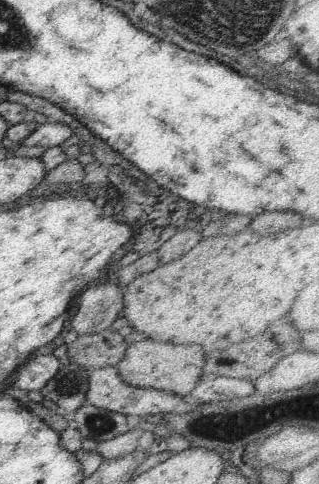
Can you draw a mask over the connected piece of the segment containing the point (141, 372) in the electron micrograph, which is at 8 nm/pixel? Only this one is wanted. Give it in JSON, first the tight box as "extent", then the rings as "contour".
{"extent":[115,341,204,398],"contour":[[[139,341],[139,343],[131,343],[115,367],[123,381],[130,386],[163,390],[183,398],[188,393],[193,393],[193,389],[201,382],[199,375],[201,375],[203,361],[204,357],[199,345],[173,345],[173,343],[161,341]]]}

